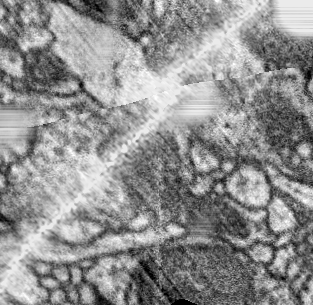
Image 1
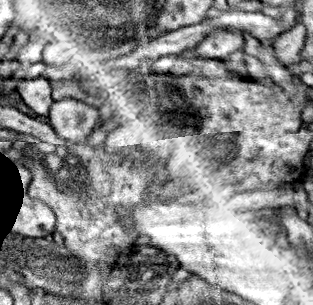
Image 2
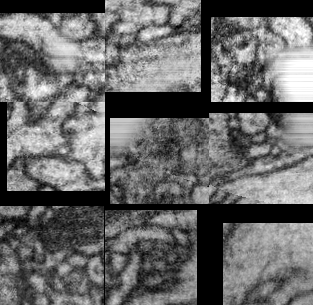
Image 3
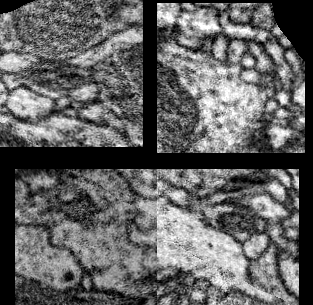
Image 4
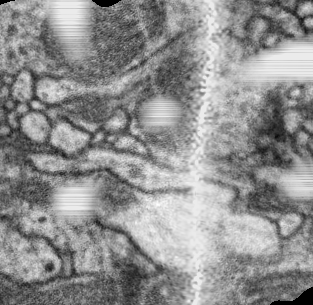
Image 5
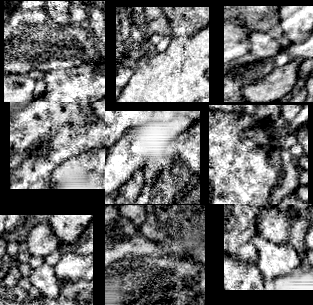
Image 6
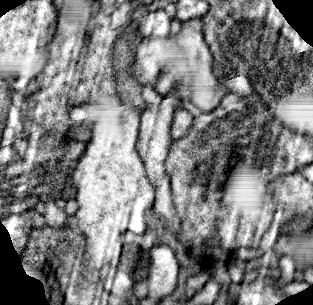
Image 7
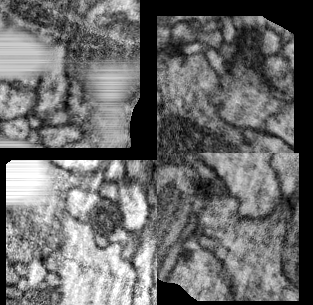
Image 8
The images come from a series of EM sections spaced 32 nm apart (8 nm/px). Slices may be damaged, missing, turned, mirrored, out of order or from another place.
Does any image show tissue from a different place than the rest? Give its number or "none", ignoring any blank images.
3

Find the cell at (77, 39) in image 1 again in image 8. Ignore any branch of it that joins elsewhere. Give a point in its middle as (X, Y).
(97, 293)

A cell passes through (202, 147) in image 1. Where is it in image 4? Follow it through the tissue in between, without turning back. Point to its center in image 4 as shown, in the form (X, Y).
(95, 112)

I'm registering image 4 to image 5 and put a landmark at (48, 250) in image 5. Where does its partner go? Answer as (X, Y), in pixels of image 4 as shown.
(70, 260)

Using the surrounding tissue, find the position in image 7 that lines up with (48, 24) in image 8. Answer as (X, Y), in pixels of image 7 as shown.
(236, 112)

